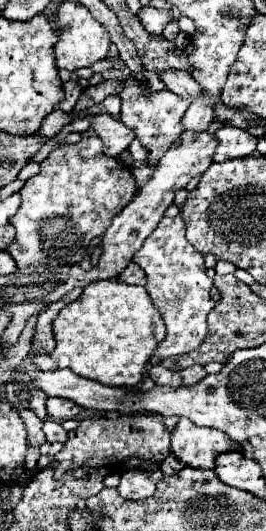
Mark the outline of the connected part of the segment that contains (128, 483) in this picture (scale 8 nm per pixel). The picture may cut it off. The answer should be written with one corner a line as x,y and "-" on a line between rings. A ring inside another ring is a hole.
128,468
120,476
118,492
120,492
120,496
124,496
128,500
144,500
144,498
152,496
154,490
156,490
154,480
148,478
142,468

